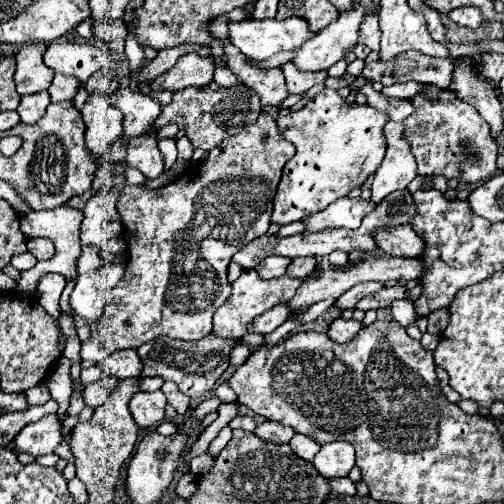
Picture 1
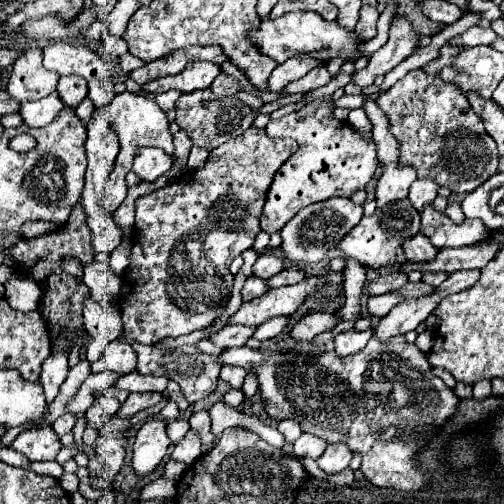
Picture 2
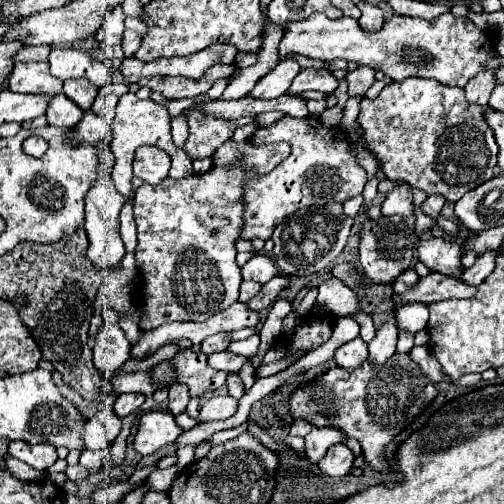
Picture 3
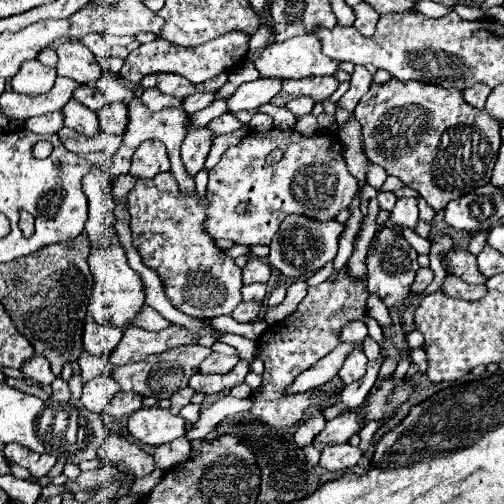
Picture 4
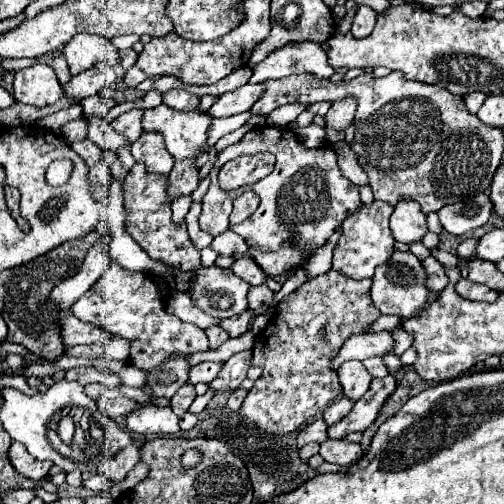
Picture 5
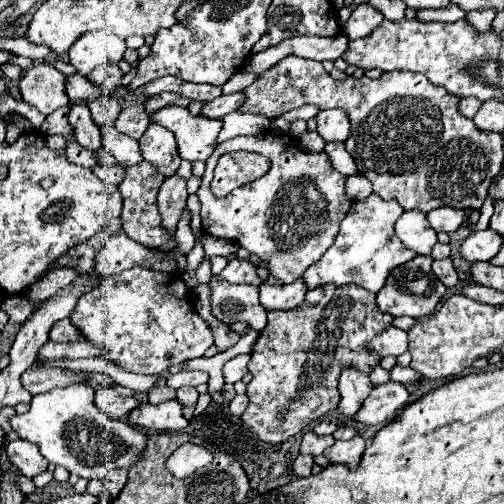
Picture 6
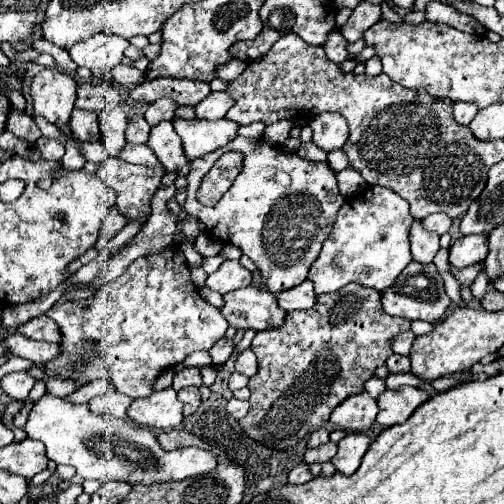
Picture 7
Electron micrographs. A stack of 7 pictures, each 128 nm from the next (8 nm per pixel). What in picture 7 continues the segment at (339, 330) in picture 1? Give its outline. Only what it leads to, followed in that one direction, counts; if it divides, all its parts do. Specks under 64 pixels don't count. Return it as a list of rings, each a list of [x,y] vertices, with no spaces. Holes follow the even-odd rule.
[[[360,392],[356,396],[350,396],[348,400],[344,400],[344,404],[340,404],[332,412],[330,422],[342,430],[360,432],[360,430],[366,430],[372,426],[376,414],[378,414],[376,400],[368,392]]]

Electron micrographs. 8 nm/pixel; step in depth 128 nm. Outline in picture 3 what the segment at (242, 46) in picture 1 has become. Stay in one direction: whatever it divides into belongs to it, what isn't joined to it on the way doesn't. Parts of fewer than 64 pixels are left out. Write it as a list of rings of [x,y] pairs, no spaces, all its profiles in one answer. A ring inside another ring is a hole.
[[[316,12],[304,20],[282,24],[282,40],[278,44],[278,56],[300,54],[320,60],[348,60],[360,66],[372,66],[382,70],[390,80],[404,80],[408,76],[434,78],[446,86],[464,86],[480,70],[484,62],[496,56],[494,42],[468,18],[458,18],[452,24],[452,14],[442,14],[434,20],[420,20],[408,16],[392,16],[378,32],[364,32],[354,18],[330,20]]]

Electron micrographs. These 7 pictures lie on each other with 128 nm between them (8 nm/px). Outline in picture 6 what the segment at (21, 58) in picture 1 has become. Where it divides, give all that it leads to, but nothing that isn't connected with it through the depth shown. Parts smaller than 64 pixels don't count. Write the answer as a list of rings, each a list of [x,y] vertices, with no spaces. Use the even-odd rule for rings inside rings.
[[[36,64],[24,70],[20,78],[20,94],[26,104],[36,106],[44,116],[68,104],[64,74],[48,64]]]

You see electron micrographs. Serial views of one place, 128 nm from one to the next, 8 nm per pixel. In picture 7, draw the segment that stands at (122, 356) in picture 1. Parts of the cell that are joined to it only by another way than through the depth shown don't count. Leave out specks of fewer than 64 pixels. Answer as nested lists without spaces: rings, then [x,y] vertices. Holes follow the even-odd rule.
[[[38,316],[28,320],[24,326],[20,326],[18,330],[20,334],[24,334],[26,338],[34,338],[34,340],[46,340],[46,342],[60,342],[60,328],[58,324],[48,318],[48,316]]]

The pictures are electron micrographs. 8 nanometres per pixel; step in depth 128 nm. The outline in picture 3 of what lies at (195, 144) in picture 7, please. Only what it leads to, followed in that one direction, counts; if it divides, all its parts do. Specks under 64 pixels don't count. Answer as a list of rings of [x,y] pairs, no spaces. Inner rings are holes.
[[[128,92],[120,98],[116,110],[114,110],[114,120],[112,120],[112,150],[116,154],[116,166],[112,172],[114,178],[114,186],[116,190],[128,198],[130,194],[130,174],[132,174],[132,160],[134,160],[134,152],[138,146],[156,146],[160,150],[164,150],[170,160],[170,178],[186,178],[192,176],[192,160],[188,158],[188,154],[184,150],[176,148],[172,144],[172,136],[170,136],[170,114],[166,110],[166,106],[160,106],[156,102],[152,102],[150,98],[140,100],[136,98],[136,94]],[[126,200],[122,212],[120,212],[120,224],[122,224],[122,240],[128,252],[134,252],[136,248],[136,224],[132,218],[132,204]]]

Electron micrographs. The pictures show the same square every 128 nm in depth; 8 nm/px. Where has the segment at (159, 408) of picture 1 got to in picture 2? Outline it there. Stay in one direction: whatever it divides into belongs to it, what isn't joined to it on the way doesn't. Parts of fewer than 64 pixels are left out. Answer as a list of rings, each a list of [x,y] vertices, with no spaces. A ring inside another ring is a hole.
[[[144,392],[144,394],[130,394],[128,400],[120,406],[120,412],[118,416],[122,418],[132,418],[136,412],[142,412],[146,408],[152,408],[156,406],[158,402],[162,400],[162,394],[160,392]]]

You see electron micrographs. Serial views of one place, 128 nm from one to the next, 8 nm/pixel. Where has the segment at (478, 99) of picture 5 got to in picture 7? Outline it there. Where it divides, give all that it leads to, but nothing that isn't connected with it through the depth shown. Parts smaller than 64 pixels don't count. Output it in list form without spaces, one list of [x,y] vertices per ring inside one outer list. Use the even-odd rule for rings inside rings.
[[[456,102],[454,104],[454,118],[458,124],[470,124],[472,118],[476,116],[476,112],[478,112],[478,108],[472,102]]]

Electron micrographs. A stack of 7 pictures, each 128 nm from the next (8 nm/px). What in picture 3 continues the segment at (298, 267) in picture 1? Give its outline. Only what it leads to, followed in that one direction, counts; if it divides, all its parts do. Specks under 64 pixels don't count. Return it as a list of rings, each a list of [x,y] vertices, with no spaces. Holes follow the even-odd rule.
[[[278,274],[278,276],[274,276],[272,280],[268,280],[268,282],[262,286],[262,290],[258,292],[258,296],[252,298],[252,300],[248,302],[248,306],[250,306],[252,310],[256,310],[256,312],[262,312],[262,310],[266,310],[266,308],[278,298],[278,294],[280,294],[282,290],[286,290],[288,286],[290,286],[290,276]]]

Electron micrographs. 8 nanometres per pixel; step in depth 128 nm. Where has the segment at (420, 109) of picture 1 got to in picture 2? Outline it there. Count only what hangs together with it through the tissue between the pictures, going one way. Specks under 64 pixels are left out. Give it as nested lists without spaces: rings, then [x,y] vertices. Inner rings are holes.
[[[410,70],[376,102],[388,116],[390,130],[400,142],[402,164],[412,164],[418,170],[418,178],[432,178],[440,186],[450,188],[454,194],[468,194],[496,174],[498,168],[496,142],[484,130],[484,122],[472,112],[468,98],[454,84],[446,84],[440,78],[432,78],[424,74],[424,70]]]

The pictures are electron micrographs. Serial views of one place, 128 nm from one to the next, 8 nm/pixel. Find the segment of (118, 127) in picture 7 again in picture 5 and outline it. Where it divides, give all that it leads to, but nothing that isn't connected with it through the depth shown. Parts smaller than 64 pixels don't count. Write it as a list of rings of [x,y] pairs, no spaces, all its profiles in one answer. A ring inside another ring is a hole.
[[[102,94],[88,96],[88,98],[84,98],[84,100],[80,102],[80,106],[84,108],[84,112],[90,114],[90,116],[102,116],[102,114],[106,114],[114,104],[116,104],[116,102],[114,102],[112,98],[106,98],[106,96],[102,96]]]

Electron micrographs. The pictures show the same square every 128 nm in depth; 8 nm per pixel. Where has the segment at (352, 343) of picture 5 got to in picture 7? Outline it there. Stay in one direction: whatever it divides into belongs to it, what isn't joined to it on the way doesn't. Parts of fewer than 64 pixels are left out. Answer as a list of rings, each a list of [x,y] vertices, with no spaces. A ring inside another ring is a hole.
[[[408,330],[408,332],[400,332],[400,336],[396,336],[396,338],[392,340],[392,352],[394,352],[394,354],[408,356],[414,338],[416,338],[416,336],[414,336],[410,330]]]

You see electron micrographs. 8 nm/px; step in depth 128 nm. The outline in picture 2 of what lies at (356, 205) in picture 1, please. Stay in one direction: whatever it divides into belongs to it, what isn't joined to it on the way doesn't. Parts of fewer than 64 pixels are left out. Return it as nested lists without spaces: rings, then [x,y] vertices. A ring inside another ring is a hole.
[[[330,198],[324,202],[310,204],[302,208],[282,230],[282,252],[290,262],[296,264],[316,264],[330,258],[336,252],[336,244],[360,222],[364,206],[356,206],[350,198]]]

